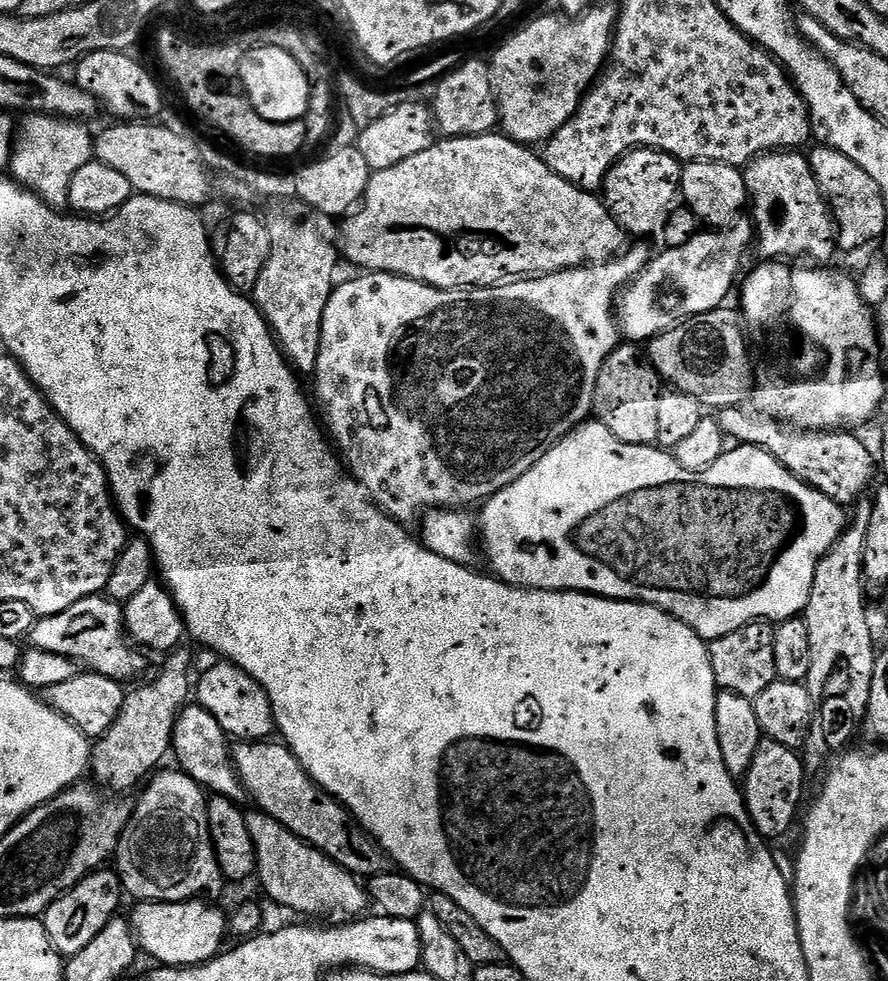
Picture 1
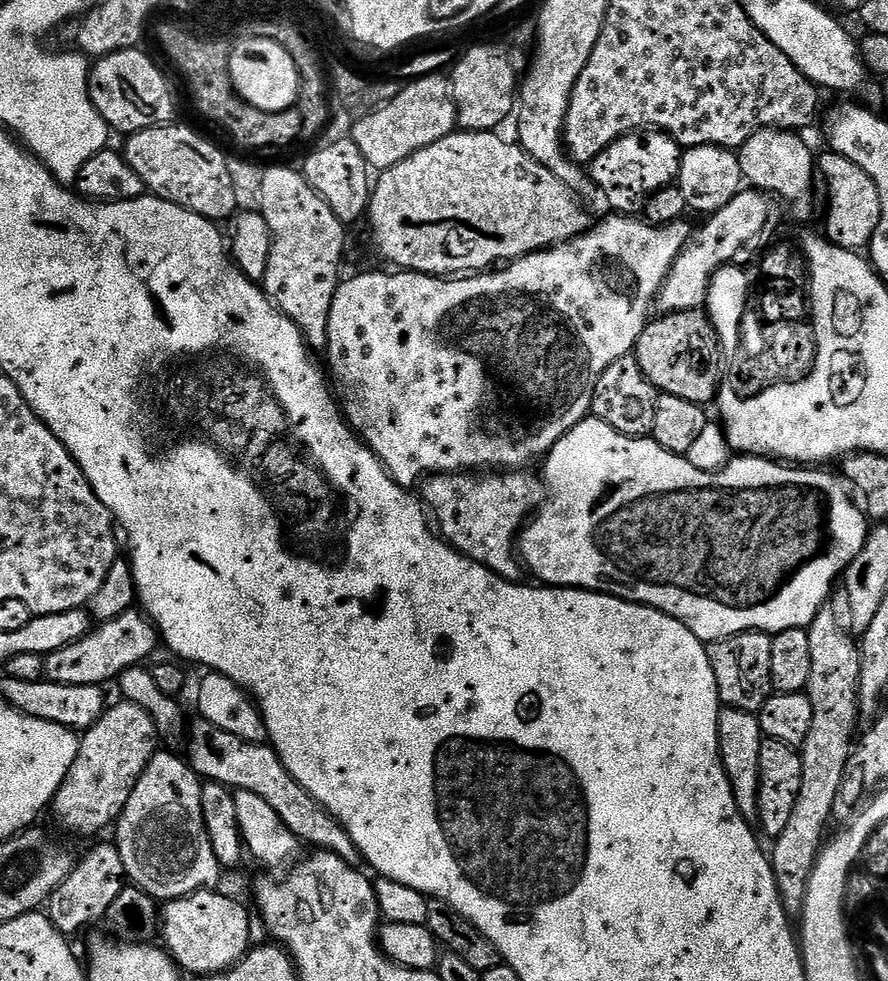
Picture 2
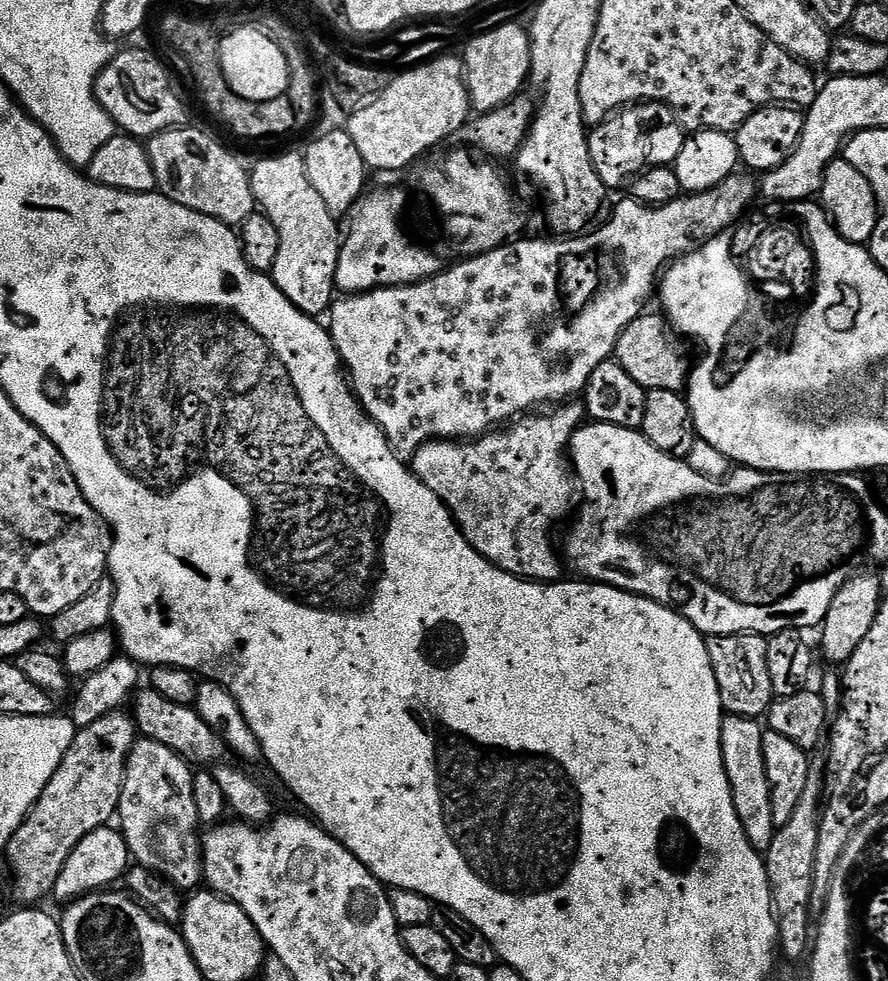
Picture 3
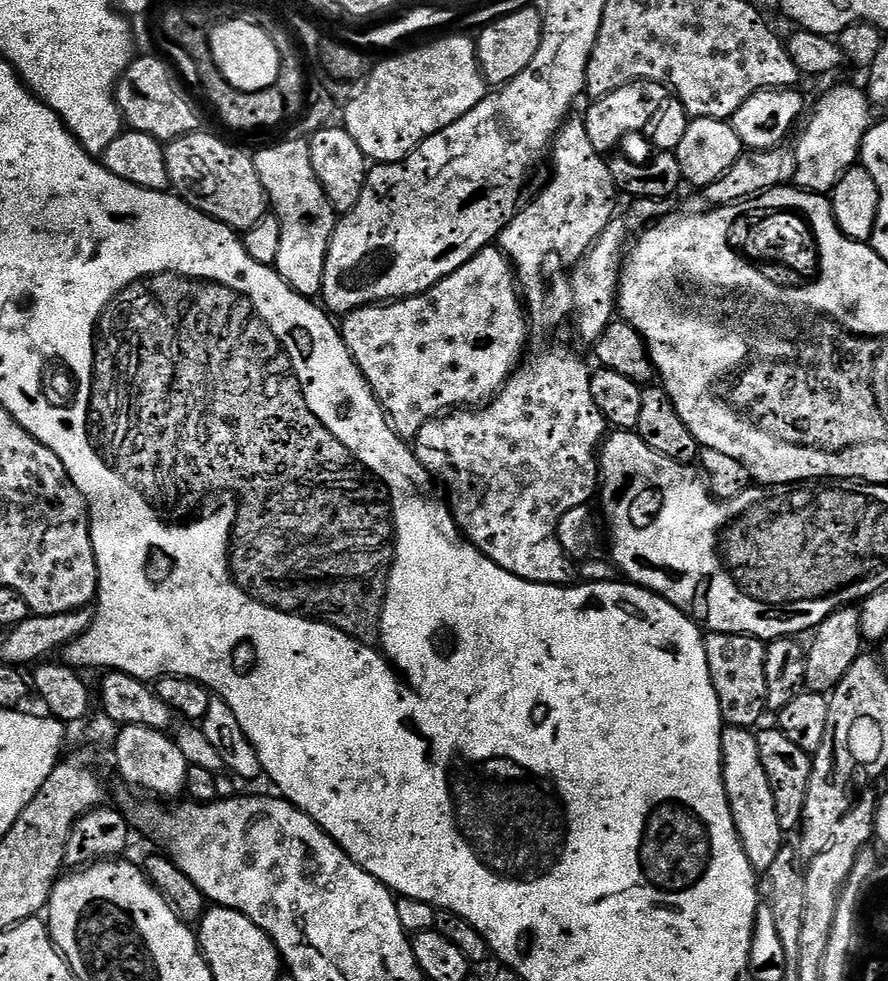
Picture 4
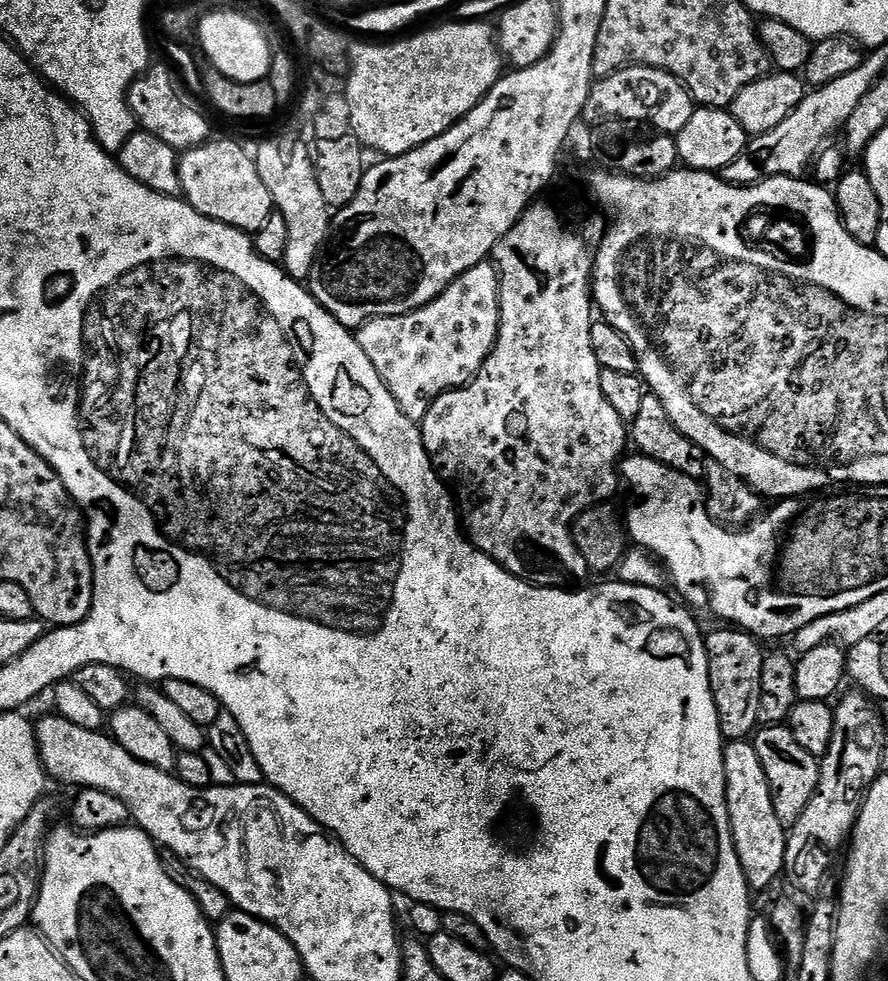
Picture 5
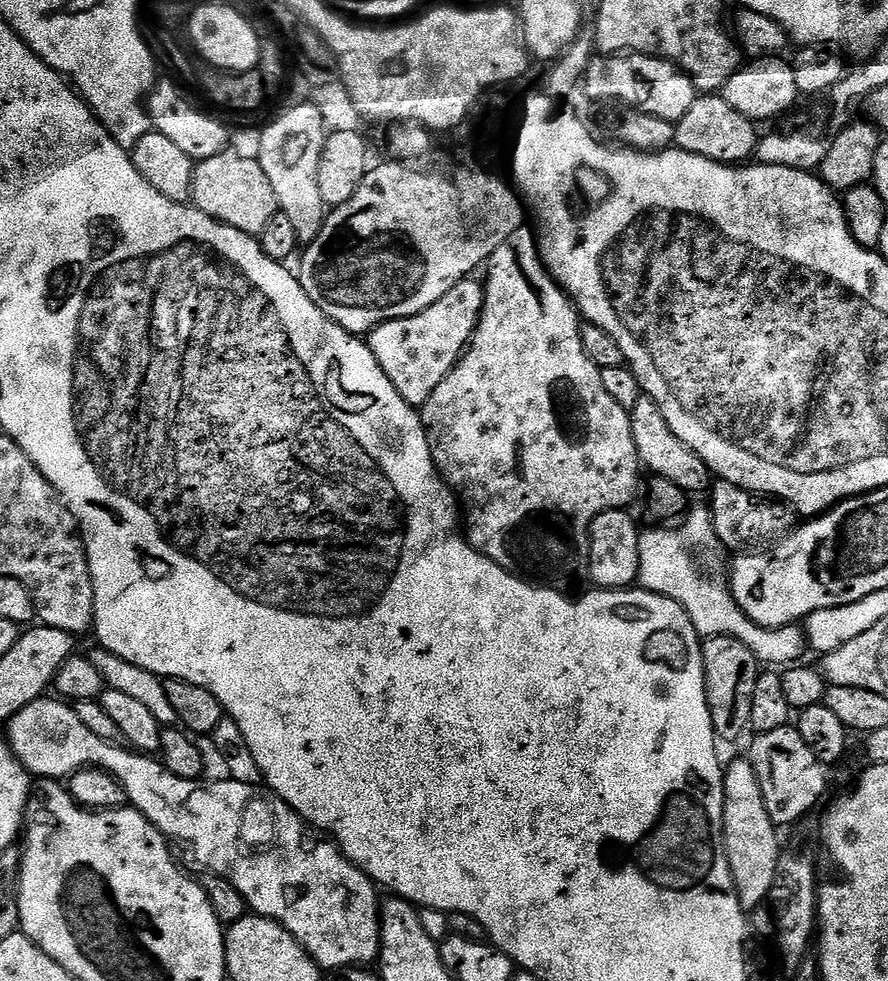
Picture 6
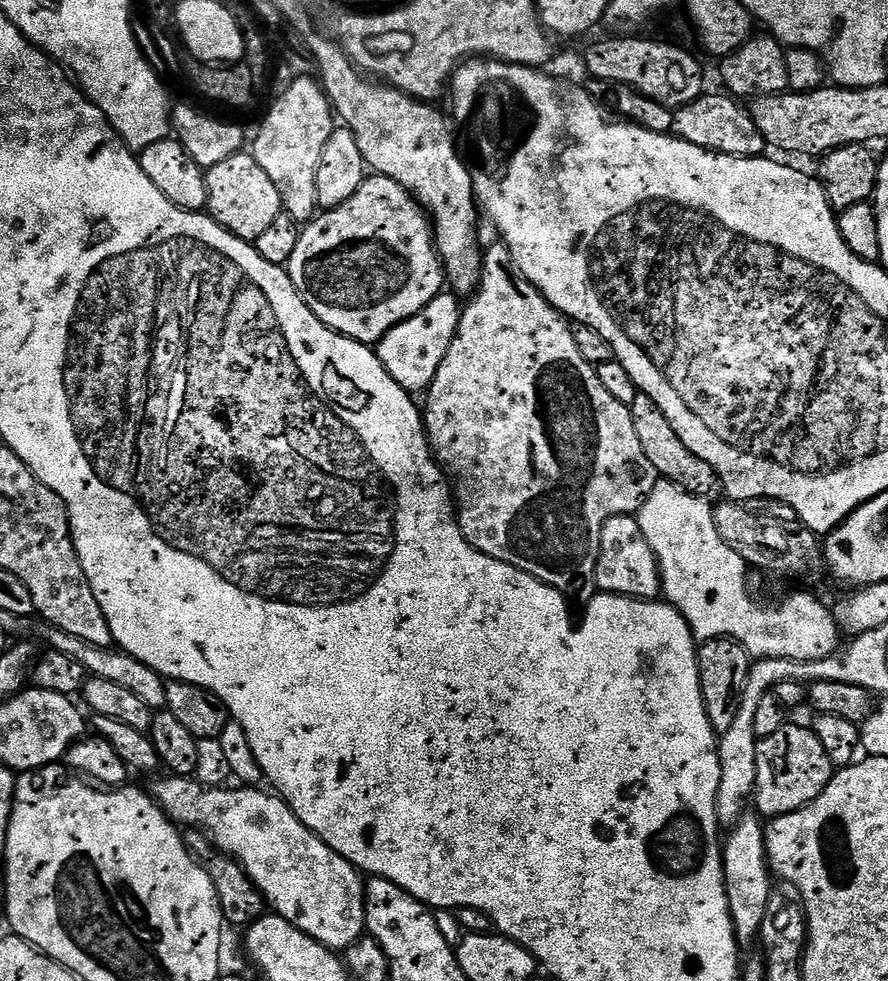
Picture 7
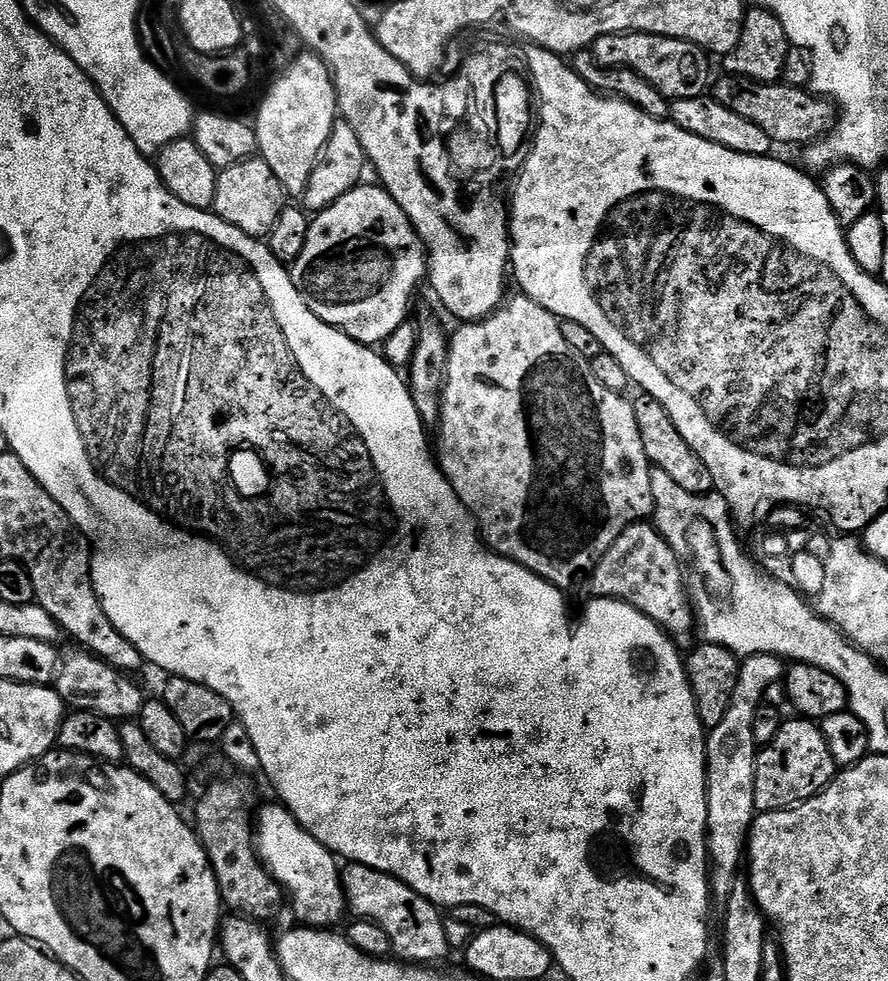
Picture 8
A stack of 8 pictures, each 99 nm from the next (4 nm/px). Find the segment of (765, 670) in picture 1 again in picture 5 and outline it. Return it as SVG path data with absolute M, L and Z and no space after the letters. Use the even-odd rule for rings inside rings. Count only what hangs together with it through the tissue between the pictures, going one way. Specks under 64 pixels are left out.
M720 626L717 632L707 633L704 648L708 651L708 677L710 690L714 698L714 706L718 710L720 733L725 741L747 740L757 731L760 719L758 718L758 698L762 692L762 662L766 655L761 641L751 632L745 632L739 626Z

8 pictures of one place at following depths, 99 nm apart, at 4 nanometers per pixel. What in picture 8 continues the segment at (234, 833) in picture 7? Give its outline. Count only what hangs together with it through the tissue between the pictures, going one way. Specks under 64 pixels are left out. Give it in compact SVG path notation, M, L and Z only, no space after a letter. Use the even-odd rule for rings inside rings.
M276 802L262 808L254 820L254 843L260 863L284 889L290 908L292 904L292 912L300 919L297 921L301 925L331 929L346 916L348 907L342 868L337 857L325 844L315 840L287 808Z

